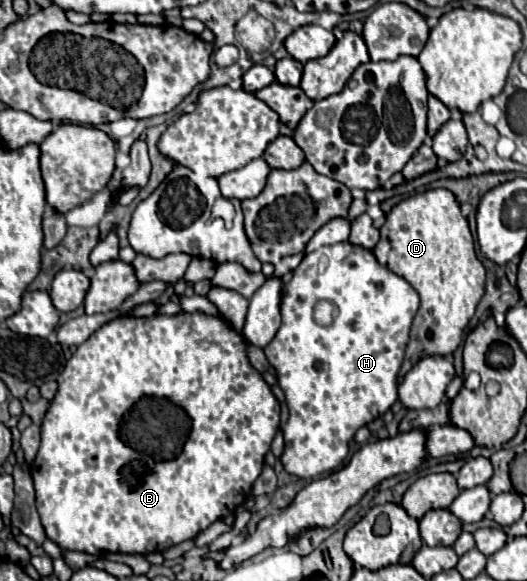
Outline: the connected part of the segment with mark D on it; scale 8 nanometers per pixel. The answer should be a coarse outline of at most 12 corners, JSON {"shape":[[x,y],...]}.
{"shape":[[445,188],[399,202],[373,254],[421,296],[403,370],[453,354],[485,292]]}

